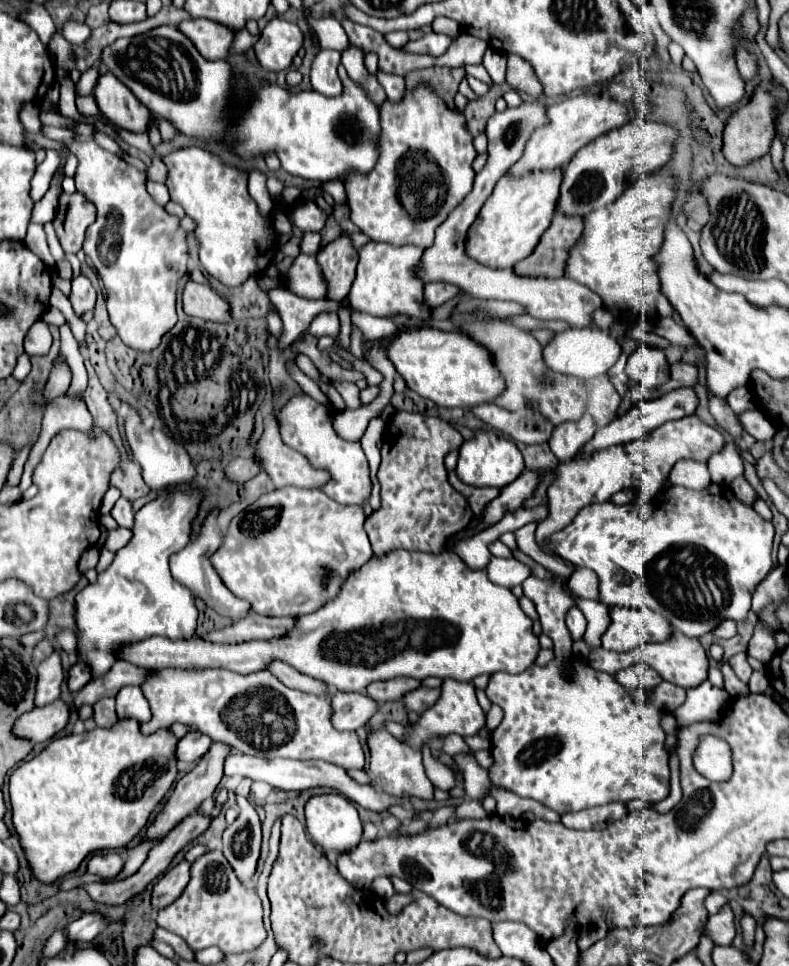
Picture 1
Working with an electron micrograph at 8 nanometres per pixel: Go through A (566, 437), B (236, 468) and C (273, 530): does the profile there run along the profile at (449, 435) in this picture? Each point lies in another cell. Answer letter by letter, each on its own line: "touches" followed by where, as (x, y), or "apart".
A: apart
B: apart
C: touches (367, 535)

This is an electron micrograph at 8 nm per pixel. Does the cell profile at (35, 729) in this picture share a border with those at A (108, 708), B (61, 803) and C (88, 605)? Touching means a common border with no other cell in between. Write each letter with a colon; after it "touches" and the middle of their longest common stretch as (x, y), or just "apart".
A: apart
B: touches (48, 741)
C: apart

